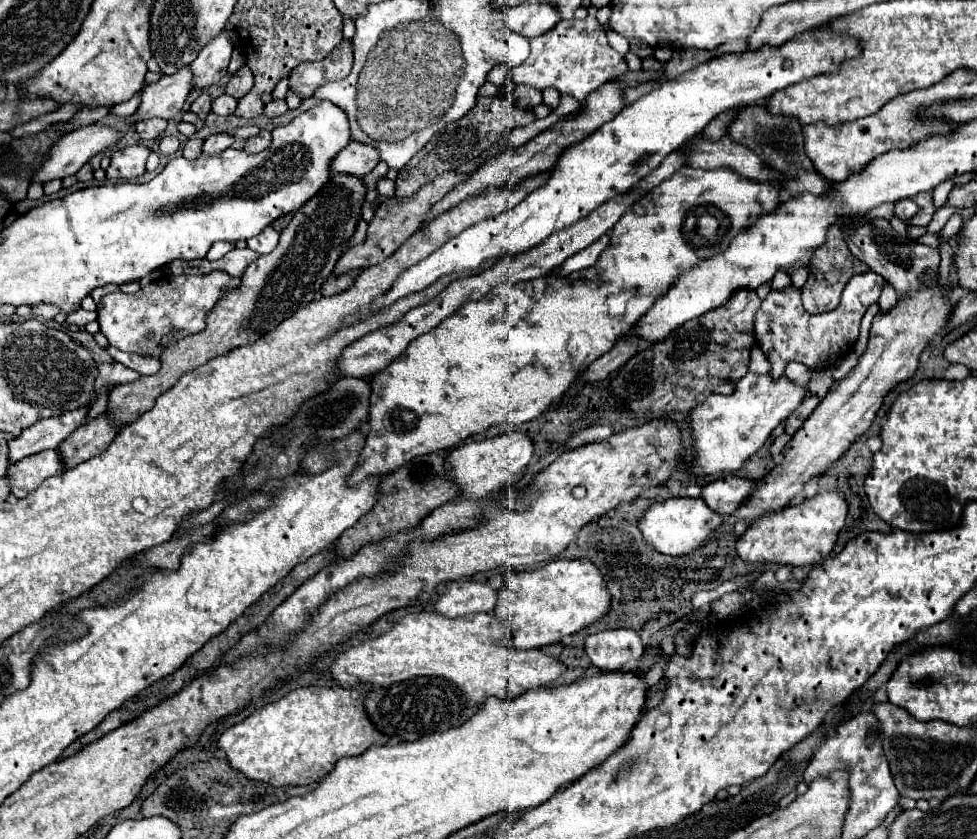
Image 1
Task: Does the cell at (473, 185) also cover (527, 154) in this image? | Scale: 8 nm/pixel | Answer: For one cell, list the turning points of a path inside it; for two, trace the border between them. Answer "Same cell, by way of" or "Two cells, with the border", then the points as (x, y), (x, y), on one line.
Same cell, by way of (477, 180), (490, 171), (510, 164)

